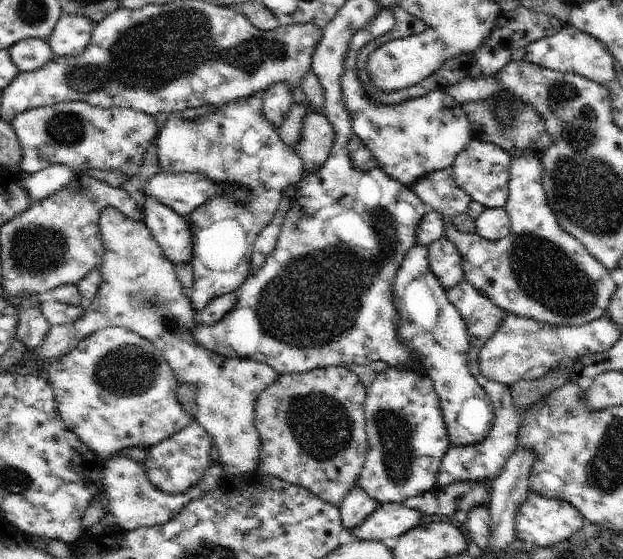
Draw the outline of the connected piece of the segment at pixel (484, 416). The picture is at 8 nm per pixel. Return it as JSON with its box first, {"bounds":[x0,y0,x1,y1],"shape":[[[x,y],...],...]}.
{"bounds":[393,244,495,446],"shape":[[[415,244],[405,256],[393,282],[393,303],[400,319],[398,340],[421,360],[420,369],[433,382],[439,396],[441,412],[446,423],[450,446],[468,446],[485,439],[493,428],[495,410],[487,392],[477,383],[469,371],[468,351],[470,348],[468,331],[459,310],[449,301],[447,291],[432,274],[428,262],[428,248]]]}

